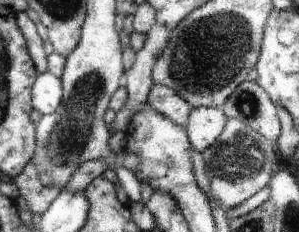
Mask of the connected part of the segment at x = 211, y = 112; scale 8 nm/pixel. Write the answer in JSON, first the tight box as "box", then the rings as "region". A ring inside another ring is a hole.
{"box":[186,106,228,151],"region":[[[220,106],[193,108],[186,128],[194,151],[206,151],[221,136],[228,122]]]}

